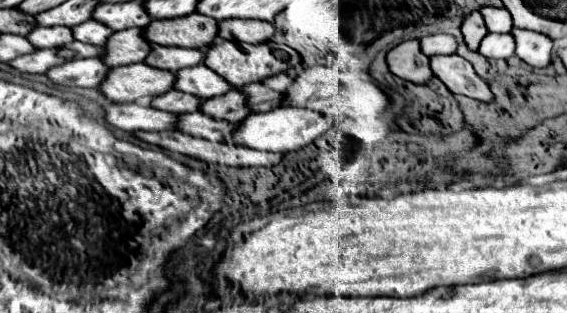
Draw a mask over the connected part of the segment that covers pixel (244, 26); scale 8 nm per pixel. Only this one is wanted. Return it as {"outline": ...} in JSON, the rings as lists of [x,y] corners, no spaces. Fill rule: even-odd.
{"outline":[[[225,20],[219,22],[217,26],[219,26],[217,32],[219,38],[247,42],[247,44],[267,42],[275,32],[271,22],[261,22],[261,20]]]}

